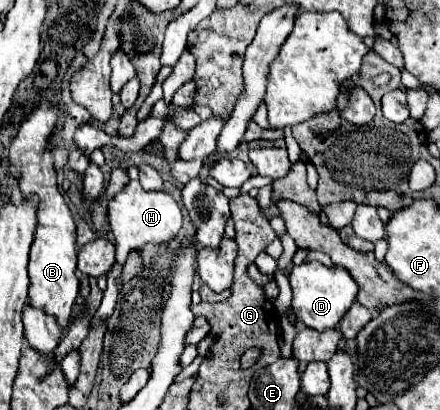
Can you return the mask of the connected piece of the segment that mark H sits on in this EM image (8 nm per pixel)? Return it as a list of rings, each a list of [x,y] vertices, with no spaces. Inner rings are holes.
[[[130,180],[108,204],[108,218],[110,218],[110,230],[116,238],[116,261],[112,267],[112,270],[108,272],[108,288],[104,292],[104,300],[96,312],[96,316],[92,318],[98,320],[98,318],[104,318],[106,314],[112,314],[114,310],[114,304],[116,304],[116,298],[118,298],[118,288],[114,286],[116,284],[116,276],[120,274],[120,268],[124,265],[124,260],[128,257],[130,250],[136,250],[136,248],[142,248],[146,244],[168,244],[170,238],[176,236],[176,232],[180,230],[182,226],[182,212],[180,212],[180,206],[174,202],[174,198],[166,192],[148,192],[140,186],[138,180]]]

